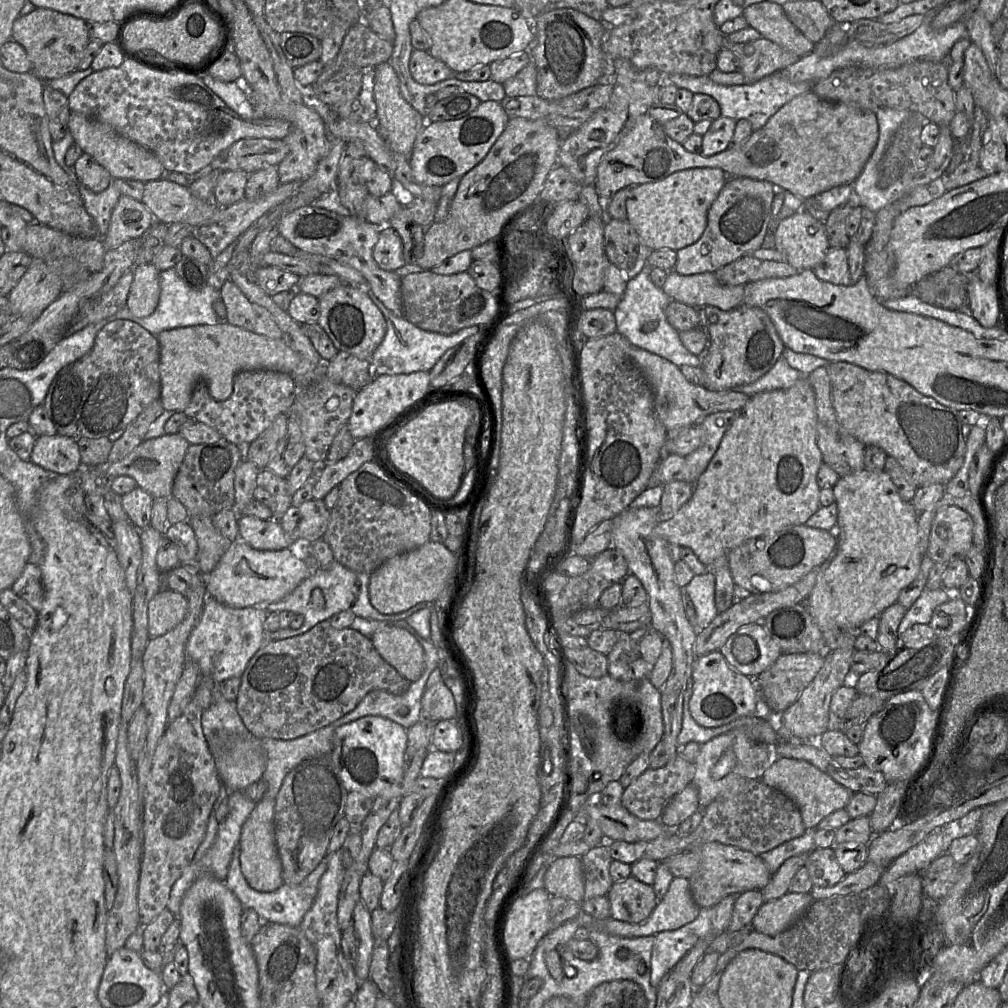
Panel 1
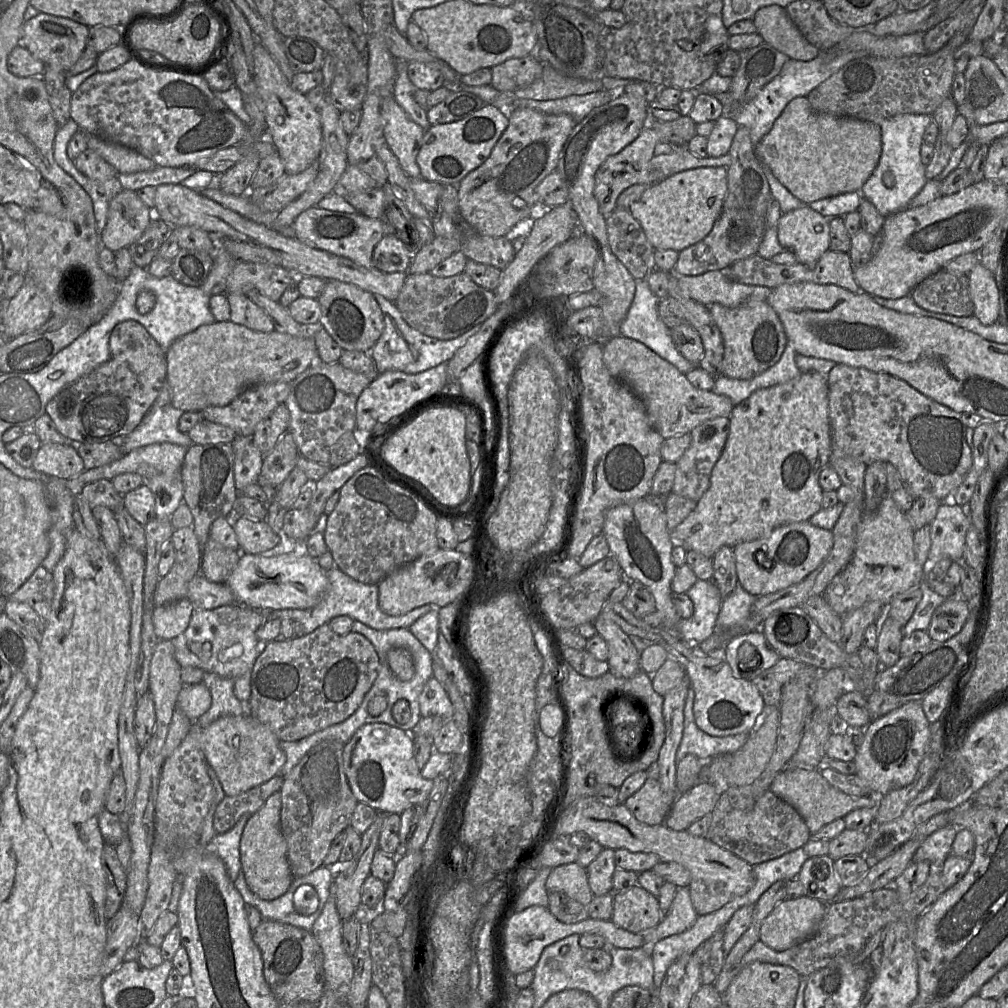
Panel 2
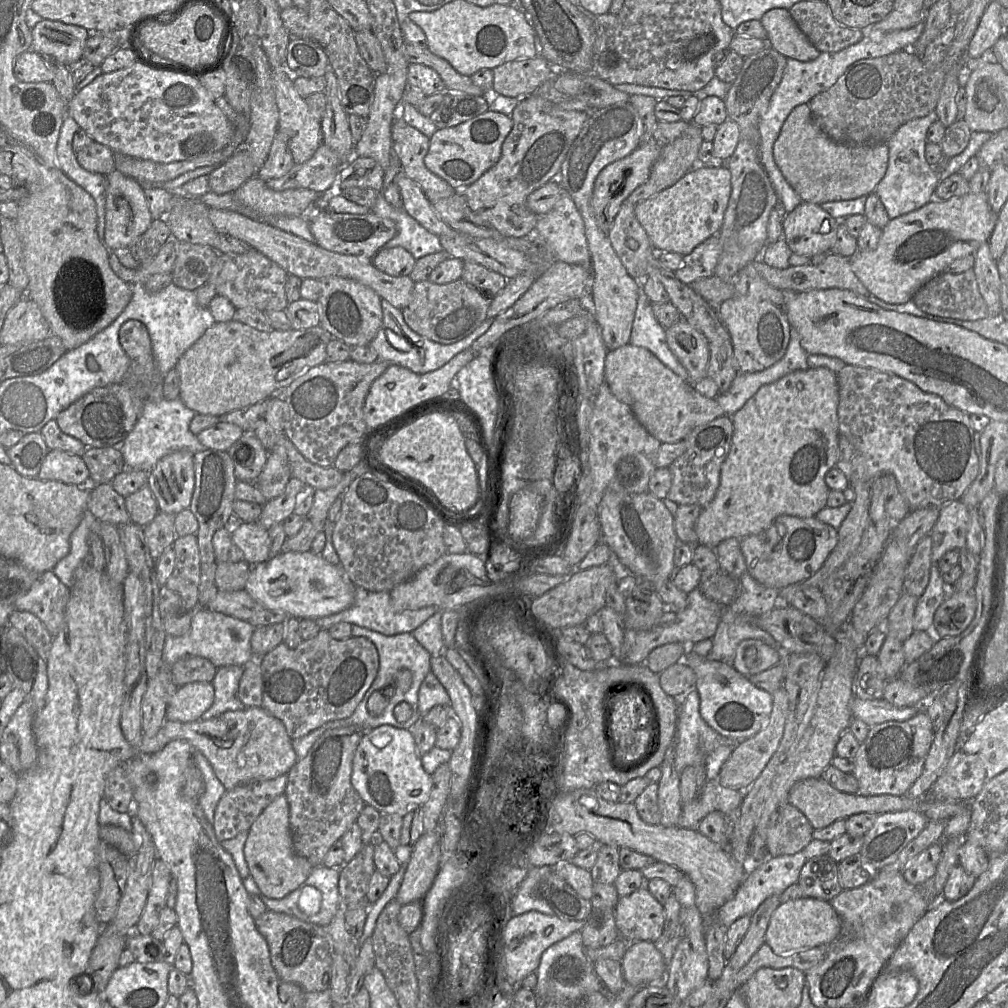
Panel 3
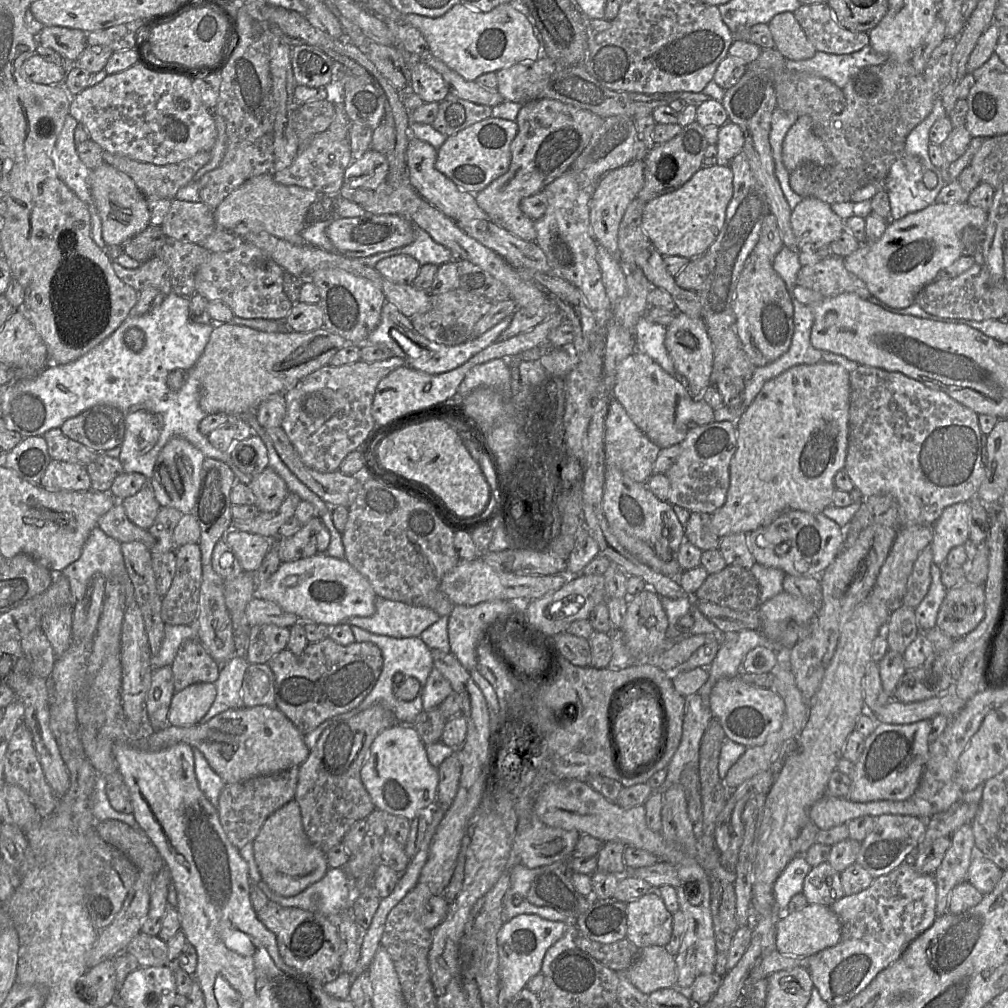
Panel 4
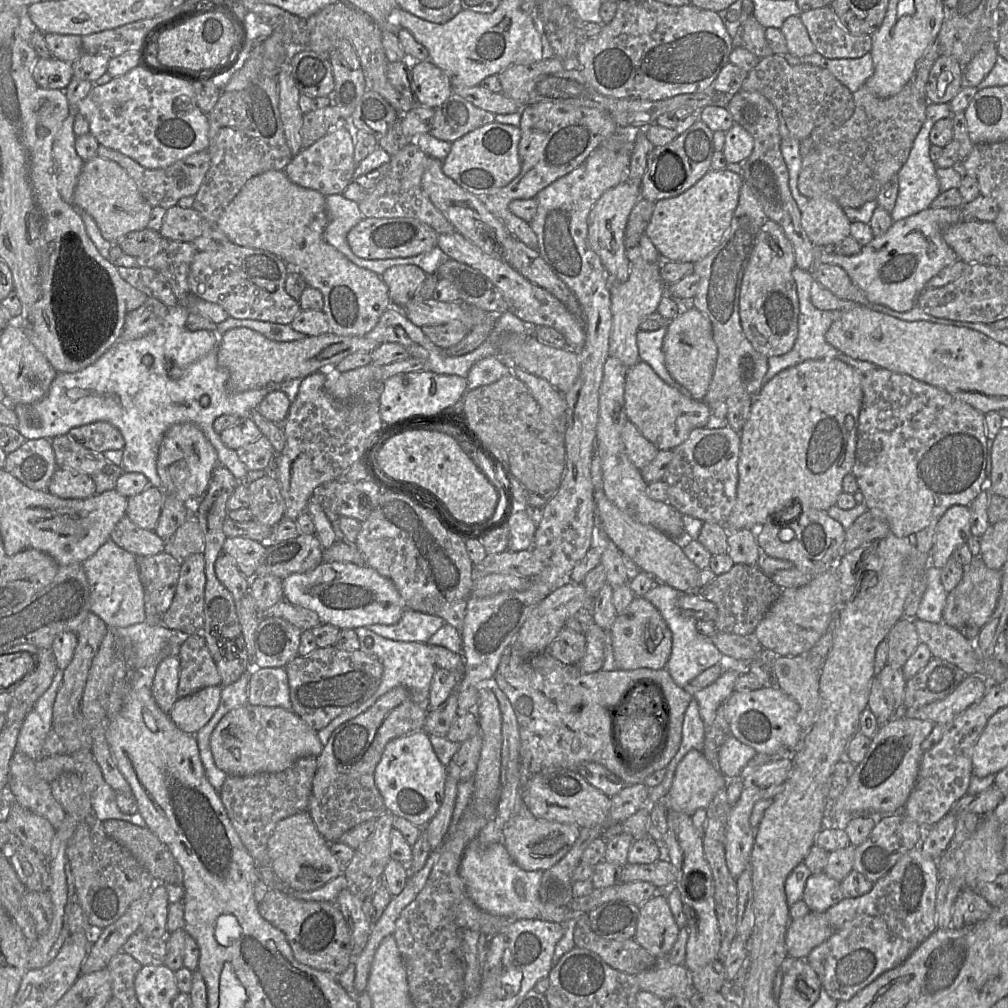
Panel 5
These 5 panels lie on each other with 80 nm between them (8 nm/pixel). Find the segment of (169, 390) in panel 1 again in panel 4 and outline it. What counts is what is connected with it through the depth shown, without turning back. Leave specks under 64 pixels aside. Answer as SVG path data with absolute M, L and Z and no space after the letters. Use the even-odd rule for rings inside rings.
M224 323L213 329L202 355L196 364L187 371L187 375L198 381L200 407L204 412L207 414L241 415L256 411L257 407L271 395L285 393L312 372L329 365L330 359L340 349L352 345L355 344L325 328L311 332L271 333L247 326Z

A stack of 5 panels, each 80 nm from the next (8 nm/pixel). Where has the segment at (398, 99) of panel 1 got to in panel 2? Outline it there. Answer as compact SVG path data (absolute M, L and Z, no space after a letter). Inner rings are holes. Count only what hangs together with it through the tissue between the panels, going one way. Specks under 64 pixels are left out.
M385 97L381 103L384 120L384 137L396 156L405 174L410 178L421 178L416 157L421 148L425 130L412 121L394 98Z

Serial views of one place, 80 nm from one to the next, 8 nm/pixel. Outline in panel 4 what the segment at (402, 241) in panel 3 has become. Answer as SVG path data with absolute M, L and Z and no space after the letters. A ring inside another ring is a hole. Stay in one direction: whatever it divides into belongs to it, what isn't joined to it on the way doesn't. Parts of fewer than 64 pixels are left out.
M413 224L413 229L414 240L412 243L387 252L378 253L365 258L357 258L358 261L366 266L374 268L380 260L398 254L412 256L421 265L435 264L440 266L454 260L451 251L443 245L435 242L425 230L415 224Z

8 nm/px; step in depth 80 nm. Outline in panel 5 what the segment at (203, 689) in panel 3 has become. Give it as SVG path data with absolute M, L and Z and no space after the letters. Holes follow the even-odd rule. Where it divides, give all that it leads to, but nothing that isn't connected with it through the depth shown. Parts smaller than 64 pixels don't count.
M208 686L178 698L169 715L176 726L188 733L197 733L211 720L221 698L220 686Z

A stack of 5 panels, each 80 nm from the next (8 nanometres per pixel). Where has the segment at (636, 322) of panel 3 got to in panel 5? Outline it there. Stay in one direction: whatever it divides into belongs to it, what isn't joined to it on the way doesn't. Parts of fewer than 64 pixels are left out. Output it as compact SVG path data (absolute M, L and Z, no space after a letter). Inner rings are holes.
M667 325L655 331L639 329L636 335L639 357L642 361L647 363L666 384L675 388L683 395L689 396L689 392L676 382L666 369L663 353L663 340L666 332Z

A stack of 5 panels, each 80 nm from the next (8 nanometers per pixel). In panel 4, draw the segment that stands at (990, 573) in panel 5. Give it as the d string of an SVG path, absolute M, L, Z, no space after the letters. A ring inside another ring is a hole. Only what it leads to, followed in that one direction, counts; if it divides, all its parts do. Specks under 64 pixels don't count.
M965 580L948 589L940 605L935 626L949 637L959 639L975 629L984 615L984 586Z

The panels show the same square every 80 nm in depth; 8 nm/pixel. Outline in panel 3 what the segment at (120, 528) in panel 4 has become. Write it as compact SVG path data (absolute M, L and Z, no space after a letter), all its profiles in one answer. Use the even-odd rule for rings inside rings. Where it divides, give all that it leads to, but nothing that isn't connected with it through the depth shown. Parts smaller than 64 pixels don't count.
M111 483L87 487L89 487L87 509L96 520L117 526L131 522L125 507L125 497L118 494Z

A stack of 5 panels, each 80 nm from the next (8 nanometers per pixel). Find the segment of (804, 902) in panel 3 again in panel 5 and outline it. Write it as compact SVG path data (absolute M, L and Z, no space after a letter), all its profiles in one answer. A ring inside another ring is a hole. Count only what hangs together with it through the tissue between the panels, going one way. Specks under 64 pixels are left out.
M810 911L804 917L792 919L786 933L788 956L807 959L811 951L833 934L833 928L825 912Z

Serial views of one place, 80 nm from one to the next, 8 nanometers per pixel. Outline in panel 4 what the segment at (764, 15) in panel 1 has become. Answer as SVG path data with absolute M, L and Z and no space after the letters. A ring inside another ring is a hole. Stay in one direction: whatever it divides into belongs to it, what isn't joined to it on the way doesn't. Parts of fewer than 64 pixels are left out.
M792 12L776 14L768 27L775 43L774 48L786 59L804 60L817 52Z

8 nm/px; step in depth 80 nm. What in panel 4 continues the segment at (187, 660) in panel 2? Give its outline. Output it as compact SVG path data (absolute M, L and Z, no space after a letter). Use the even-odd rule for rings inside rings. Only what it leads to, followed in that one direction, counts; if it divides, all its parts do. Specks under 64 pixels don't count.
M198 620L189 625L164 624L164 637L156 655L151 655L152 671L171 665L181 645L188 639L199 639Z

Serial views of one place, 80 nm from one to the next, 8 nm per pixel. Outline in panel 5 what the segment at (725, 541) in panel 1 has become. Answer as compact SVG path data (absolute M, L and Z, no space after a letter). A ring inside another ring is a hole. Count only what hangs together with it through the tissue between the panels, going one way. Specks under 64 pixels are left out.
M822 358L814 360L806 360L795 366L791 366L780 371L767 382L764 382L758 394L754 397L751 404L748 419L743 425L740 436L740 449L737 461L737 488L736 500L729 516L723 526L727 531L734 531L743 528L748 528L755 531L762 526L766 521L772 521L778 517L782 511L794 504L798 504L801 510L813 508L816 510L826 511L829 507L836 505L839 495L843 492L842 480L846 474L851 472L855 461L855 450L857 444L857 425L859 412L862 405L862 373L855 370L853 367L844 363L837 358Z

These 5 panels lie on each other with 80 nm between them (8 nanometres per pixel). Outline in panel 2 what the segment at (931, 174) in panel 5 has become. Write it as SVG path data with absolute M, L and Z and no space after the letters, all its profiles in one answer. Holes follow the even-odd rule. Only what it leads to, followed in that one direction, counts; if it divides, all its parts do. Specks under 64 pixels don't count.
M909 113L887 118L880 124L882 136L881 157L877 167L860 191L862 199L869 200L882 216L888 217L907 208L912 198L927 183L926 166L921 161L920 149L924 142L924 132L932 121L933 114ZM887 172L890 172L895 179L895 185L892 188L887 188L883 183L883 176Z

